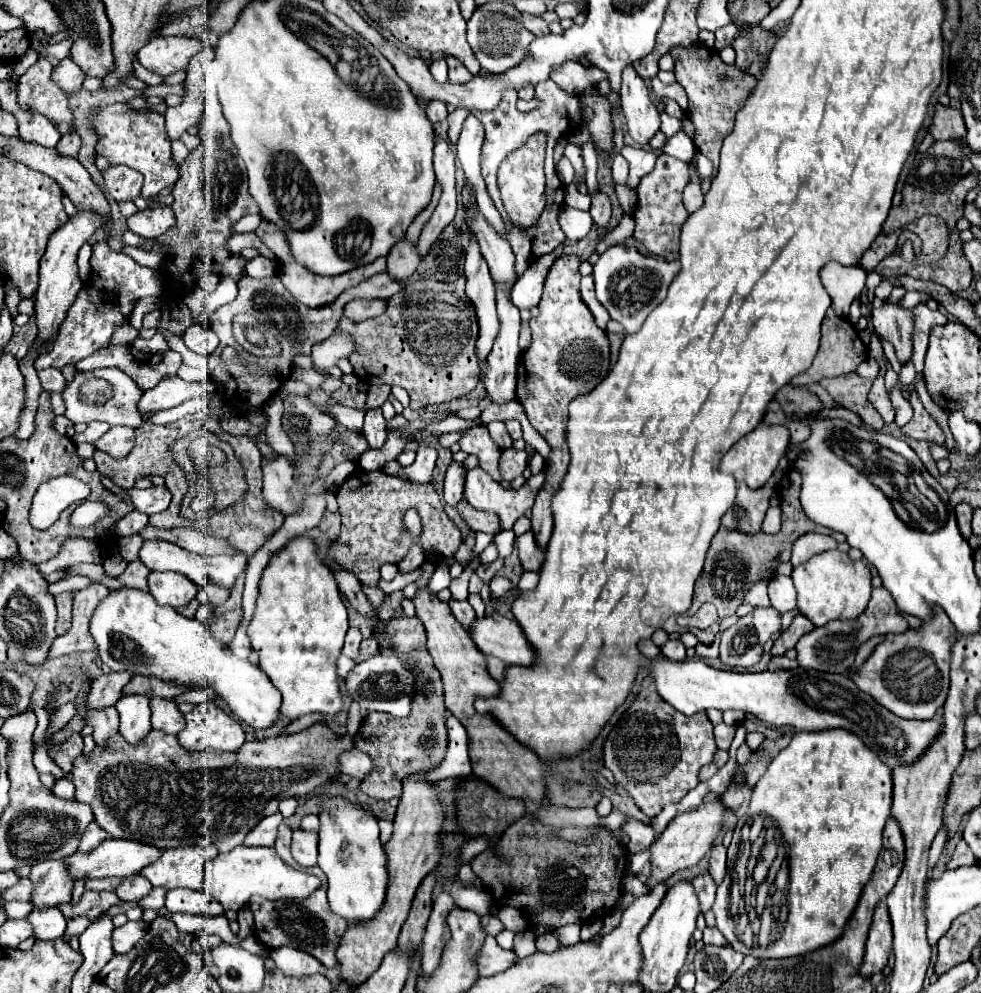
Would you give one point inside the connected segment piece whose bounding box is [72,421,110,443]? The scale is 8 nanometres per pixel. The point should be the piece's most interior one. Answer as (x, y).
(94, 430)

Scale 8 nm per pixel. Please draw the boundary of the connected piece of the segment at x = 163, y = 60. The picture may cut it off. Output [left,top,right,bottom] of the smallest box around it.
[138,37,202,77]

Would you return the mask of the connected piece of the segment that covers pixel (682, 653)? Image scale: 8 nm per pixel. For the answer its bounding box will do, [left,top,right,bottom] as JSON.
[662,639,686,661]

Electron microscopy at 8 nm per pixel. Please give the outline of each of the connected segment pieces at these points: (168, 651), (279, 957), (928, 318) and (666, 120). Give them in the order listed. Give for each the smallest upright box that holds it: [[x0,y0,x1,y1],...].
[[88,589,280,729],[270,947,322,975],[912,303,948,375],[660,112,682,137]]

